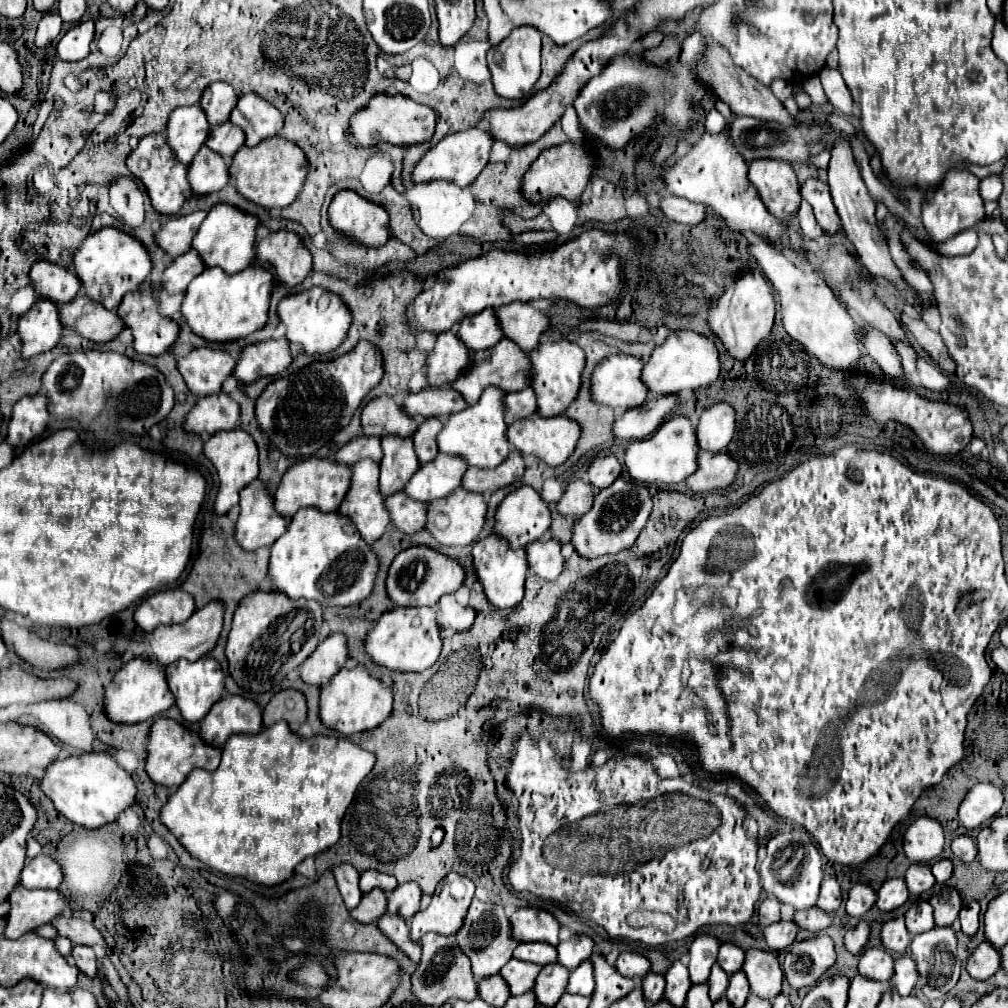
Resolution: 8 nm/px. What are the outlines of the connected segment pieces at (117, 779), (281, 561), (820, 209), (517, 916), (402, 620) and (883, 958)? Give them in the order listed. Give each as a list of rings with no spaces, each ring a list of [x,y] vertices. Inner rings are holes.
[[[101,751],[57,759],[47,767],[45,777],[41,779],[41,789],[53,801],[57,811],[61,811],[69,821],[87,829],[99,829],[115,823],[119,813],[137,803],[137,785],[133,775],[129,775],[115,761],[115,757]]]
[[[305,507],[297,511],[287,531],[273,543],[271,547],[271,561],[269,561],[269,573],[273,575],[273,587],[275,591],[283,591],[291,599],[315,599],[323,607],[329,605],[353,605],[361,599],[367,599],[373,593],[375,577],[379,571],[379,555],[373,553],[373,547],[365,543],[365,539],[359,535],[355,523],[349,521],[349,517],[341,515],[339,511],[323,513],[315,507]]]
[[[811,177],[801,185],[801,197],[813,207],[813,213],[825,233],[837,233],[841,229],[837,209],[833,207],[829,185]]]
[[[521,907],[511,915],[513,935],[519,941],[543,941],[549,945],[559,943],[559,921],[541,907]]]
[[[395,607],[381,615],[371,633],[367,635],[365,649],[371,659],[393,671],[425,671],[441,655],[441,627],[435,611],[429,607]]]
[[[865,949],[865,953],[861,955],[859,961],[859,973],[863,977],[875,979],[875,981],[883,981],[887,983],[893,977],[893,967],[895,967],[895,959],[891,953],[887,953],[885,949]]]

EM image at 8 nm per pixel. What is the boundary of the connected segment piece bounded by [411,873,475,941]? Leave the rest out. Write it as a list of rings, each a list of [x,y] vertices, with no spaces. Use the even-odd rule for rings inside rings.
[[[449,873],[437,885],[431,905],[413,915],[411,939],[419,941],[429,931],[435,931],[439,935],[457,935],[463,927],[473,893],[475,885],[471,879],[459,873]]]

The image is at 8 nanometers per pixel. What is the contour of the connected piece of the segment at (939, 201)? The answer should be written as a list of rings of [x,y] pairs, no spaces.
[[[953,169],[949,175],[945,175],[935,195],[923,203],[923,227],[935,243],[943,243],[949,237],[955,237],[957,233],[985,221],[987,215],[983,209],[983,199],[979,195],[979,181],[981,179],[967,169]]]

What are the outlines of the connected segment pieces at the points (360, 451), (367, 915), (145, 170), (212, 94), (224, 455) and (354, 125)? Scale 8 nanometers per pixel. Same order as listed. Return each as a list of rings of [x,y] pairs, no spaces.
[[[371,435],[371,437],[355,437],[349,443],[345,443],[343,447],[339,447],[339,451],[335,453],[335,459],[345,463],[345,465],[353,465],[365,457],[373,459],[373,461],[381,461],[381,437]]]
[[[373,889],[363,895],[361,903],[351,911],[351,917],[359,923],[375,923],[387,911],[387,897],[383,889]]]
[[[151,133],[151,135],[145,135],[137,149],[131,151],[131,155],[127,157],[127,167],[129,171],[139,177],[151,197],[151,203],[153,207],[163,213],[163,215],[175,215],[181,211],[183,203],[189,199],[191,195],[191,187],[189,187],[189,181],[187,181],[187,171],[189,171],[189,165],[183,165],[175,159],[173,155],[173,149],[169,147],[167,143],[167,133]]]
[[[223,81],[211,83],[201,97],[201,107],[207,113],[207,119],[211,125],[229,121],[229,115],[235,105],[237,105],[237,93],[229,83],[223,83]]]
[[[243,429],[219,431],[217,435],[211,435],[207,439],[203,451],[211,459],[211,463],[217,467],[217,473],[219,473],[219,479],[221,479],[221,487],[219,487],[217,501],[215,501],[215,513],[227,513],[239,503],[239,491],[259,475],[259,449],[257,449],[257,443]]]
[[[379,93],[375,95],[365,109],[361,109],[357,115],[351,119],[351,143],[369,147],[377,145],[379,141],[387,141],[393,145],[413,145],[413,143],[425,143],[433,137],[435,125],[439,121],[439,115],[435,109],[421,105],[405,95],[389,95],[389,93]]]

